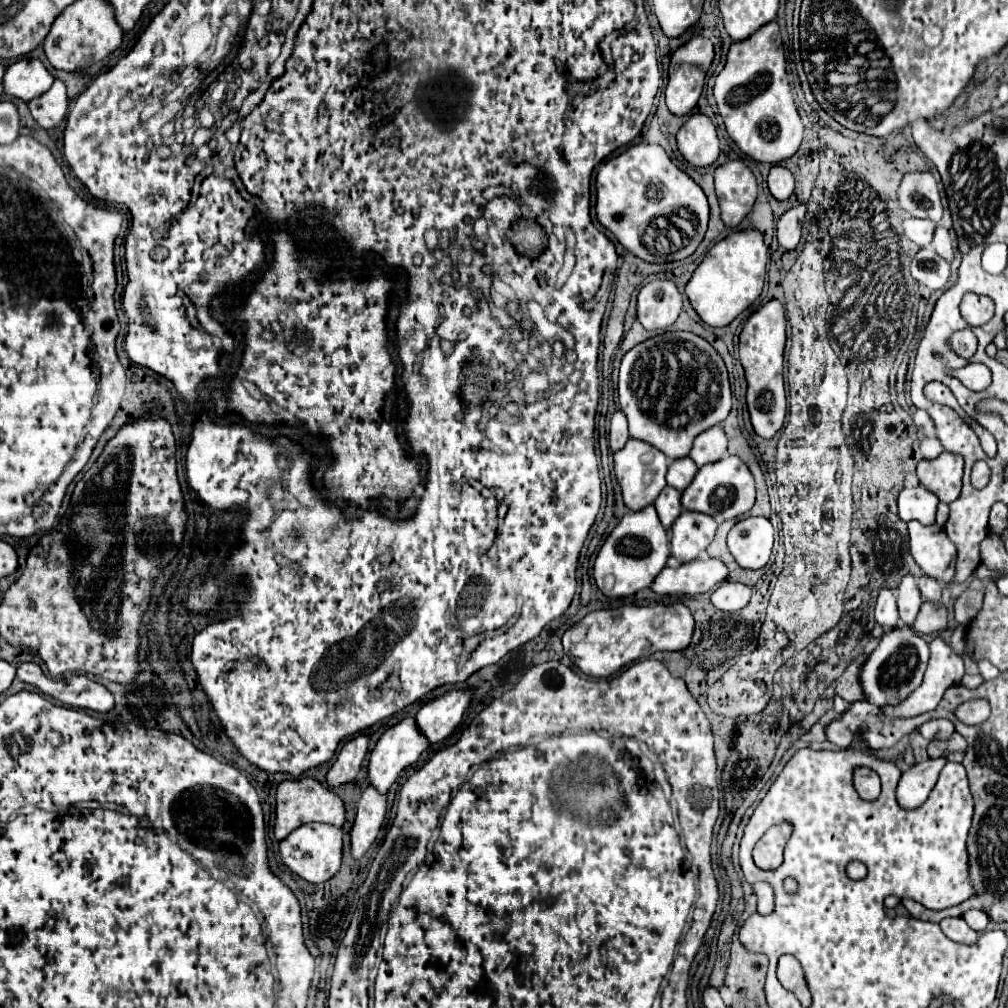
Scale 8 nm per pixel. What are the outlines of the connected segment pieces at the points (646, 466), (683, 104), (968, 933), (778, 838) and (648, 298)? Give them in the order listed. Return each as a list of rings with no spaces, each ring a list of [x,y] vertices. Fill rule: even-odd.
[[[629,439],[623,451],[615,451],[613,459],[615,459],[615,477],[619,481],[625,505],[631,511],[641,511],[647,505],[653,505],[655,499],[657,499],[657,495],[661,493],[661,489],[667,485],[665,483],[665,475],[667,475],[669,459],[663,453],[659,453],[659,449],[655,449],[655,447],[647,445],[647,443],[635,441],[635,439]],[[649,471],[653,473],[653,481],[651,481],[651,485],[645,485],[645,475]]]
[[[693,37],[681,45],[669,65],[667,107],[673,115],[689,115],[697,105],[707,69],[713,63],[713,43],[705,37]]]
[[[947,917],[941,923],[941,931],[955,943],[975,943],[977,941],[977,933],[963,921],[963,917]]]
[[[789,821],[777,823],[775,827],[771,827],[755,845],[753,849],[753,859],[755,865],[761,869],[777,869],[783,863],[783,849],[785,843],[789,841],[793,829]]]
[[[655,279],[637,295],[637,319],[645,329],[667,329],[681,309],[683,299],[673,281]]]

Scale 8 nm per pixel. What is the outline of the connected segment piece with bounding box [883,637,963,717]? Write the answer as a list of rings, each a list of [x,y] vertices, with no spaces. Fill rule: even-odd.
[[[935,637],[929,645],[931,659],[925,671],[923,685],[913,691],[903,703],[897,707],[885,707],[883,711],[893,717],[915,717],[927,713],[939,705],[943,693],[951,685],[959,685],[963,677],[963,659],[951,651],[951,647],[941,639]]]

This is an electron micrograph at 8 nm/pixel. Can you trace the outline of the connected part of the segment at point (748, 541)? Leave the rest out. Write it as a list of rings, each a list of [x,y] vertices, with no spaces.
[[[745,517],[729,531],[727,545],[739,567],[761,569],[771,557],[773,525],[765,517]]]

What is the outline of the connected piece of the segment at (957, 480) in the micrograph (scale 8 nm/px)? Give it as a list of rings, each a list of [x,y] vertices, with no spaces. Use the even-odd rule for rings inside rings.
[[[943,451],[935,459],[923,459],[917,463],[917,477],[923,487],[939,497],[943,503],[951,503],[961,493],[963,457],[959,453]]]

